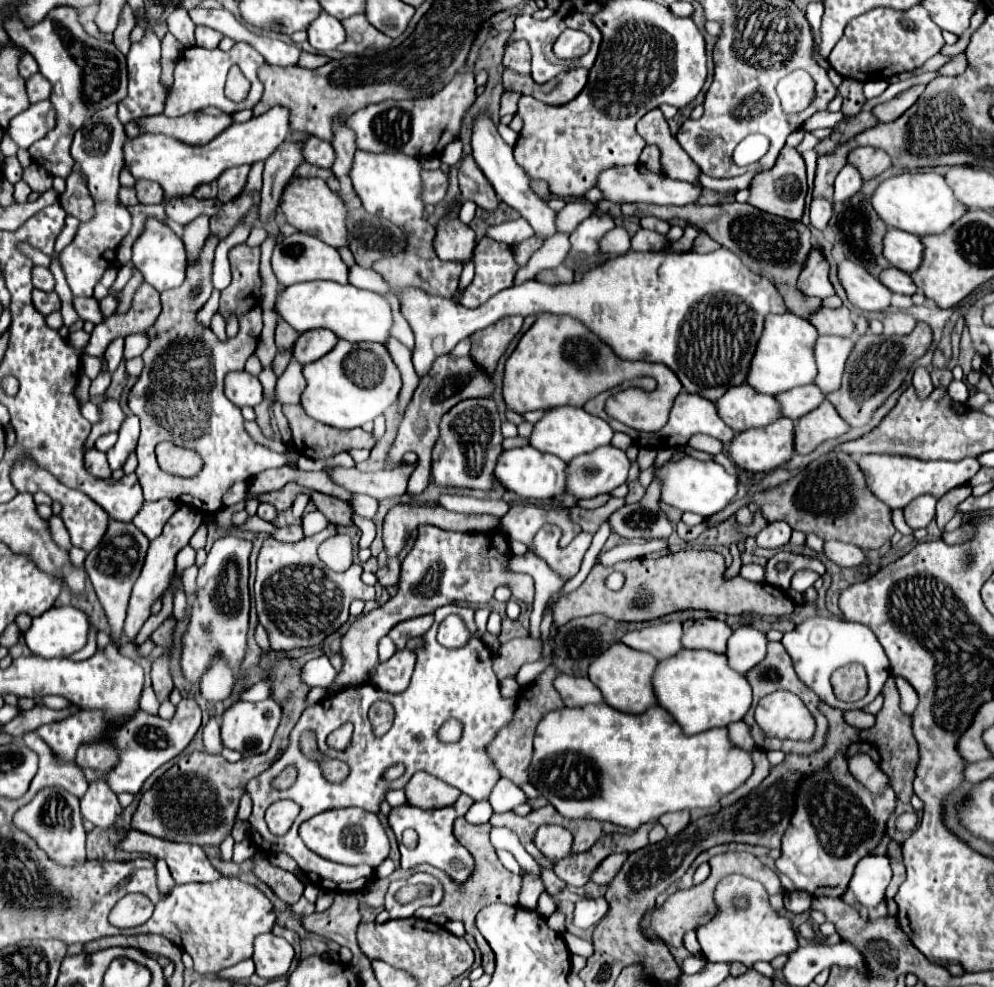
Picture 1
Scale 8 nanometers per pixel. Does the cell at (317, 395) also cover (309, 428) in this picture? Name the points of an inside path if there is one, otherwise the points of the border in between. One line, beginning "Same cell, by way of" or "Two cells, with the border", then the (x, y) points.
Two cells, with the border (300, 404), (305, 409), (305, 413), (308, 413), (309, 417), (312, 417), (315, 421), (320, 421), (325, 425), (336, 427), (340, 430), (360, 428)

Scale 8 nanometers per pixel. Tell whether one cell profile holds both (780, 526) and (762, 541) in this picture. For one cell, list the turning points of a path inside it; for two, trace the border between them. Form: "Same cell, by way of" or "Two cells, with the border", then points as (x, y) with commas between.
Same cell, by way of (765, 536)

